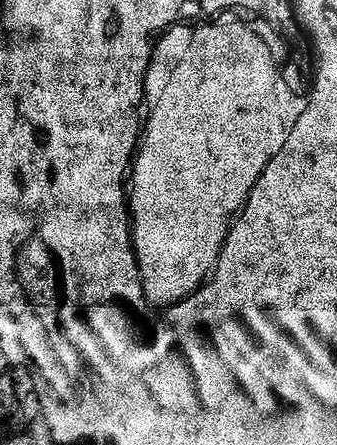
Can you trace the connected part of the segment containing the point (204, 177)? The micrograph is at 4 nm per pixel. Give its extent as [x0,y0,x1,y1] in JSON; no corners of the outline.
[130,23,296,309]

